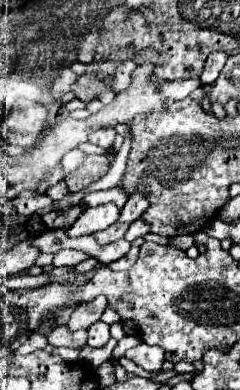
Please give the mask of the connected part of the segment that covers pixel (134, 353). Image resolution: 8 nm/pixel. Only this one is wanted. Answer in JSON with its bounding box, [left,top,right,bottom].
[124,342,164,372]

